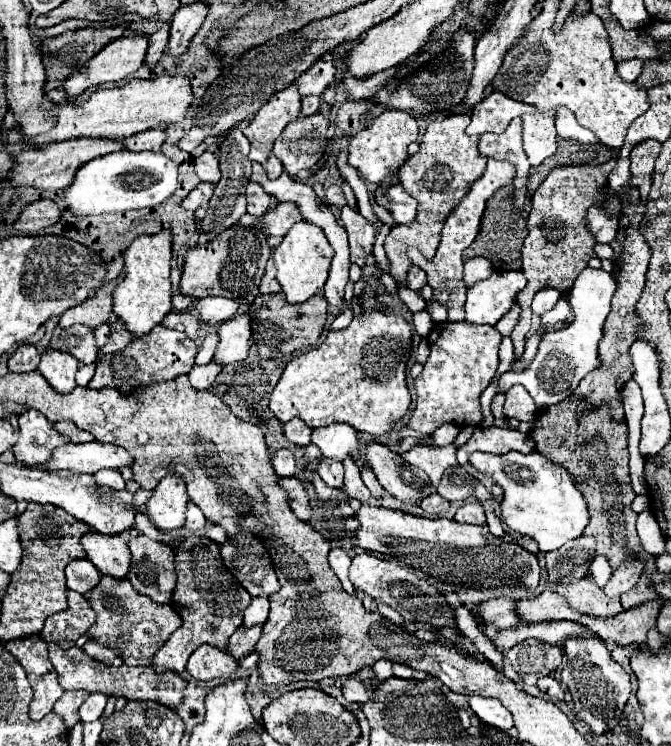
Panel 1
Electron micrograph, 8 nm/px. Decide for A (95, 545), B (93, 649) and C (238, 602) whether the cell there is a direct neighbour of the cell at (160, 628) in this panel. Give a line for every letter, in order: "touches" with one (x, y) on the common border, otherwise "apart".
A: touches (113, 577)
B: touches (110, 647)
C: touches (172, 632)

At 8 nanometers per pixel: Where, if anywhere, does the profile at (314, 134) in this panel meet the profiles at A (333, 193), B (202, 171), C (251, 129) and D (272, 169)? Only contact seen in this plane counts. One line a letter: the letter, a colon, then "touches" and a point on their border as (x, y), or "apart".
A: apart
B: apart
C: touches (281, 133)
D: touches (280, 159)

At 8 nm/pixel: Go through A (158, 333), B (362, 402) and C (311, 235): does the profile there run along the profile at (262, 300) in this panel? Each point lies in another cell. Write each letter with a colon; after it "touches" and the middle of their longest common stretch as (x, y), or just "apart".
A: apart
B: touches (302, 350)
C: touches (301, 301)

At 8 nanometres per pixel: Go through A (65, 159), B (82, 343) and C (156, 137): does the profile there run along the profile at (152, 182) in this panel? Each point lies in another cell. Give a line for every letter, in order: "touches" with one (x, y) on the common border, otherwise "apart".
A: touches (90, 160)
B: apart
C: touches (143, 150)

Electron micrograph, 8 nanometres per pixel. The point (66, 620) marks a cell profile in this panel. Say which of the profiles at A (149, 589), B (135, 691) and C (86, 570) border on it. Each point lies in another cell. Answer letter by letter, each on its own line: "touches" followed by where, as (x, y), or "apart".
A: apart
B: touches (60, 645)
C: touches (77, 592)

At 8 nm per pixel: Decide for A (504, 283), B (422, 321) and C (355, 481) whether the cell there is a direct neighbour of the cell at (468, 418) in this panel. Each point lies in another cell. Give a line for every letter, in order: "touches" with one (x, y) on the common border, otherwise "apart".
A: touches (479, 323)
B: touches (430, 330)
C: apart

